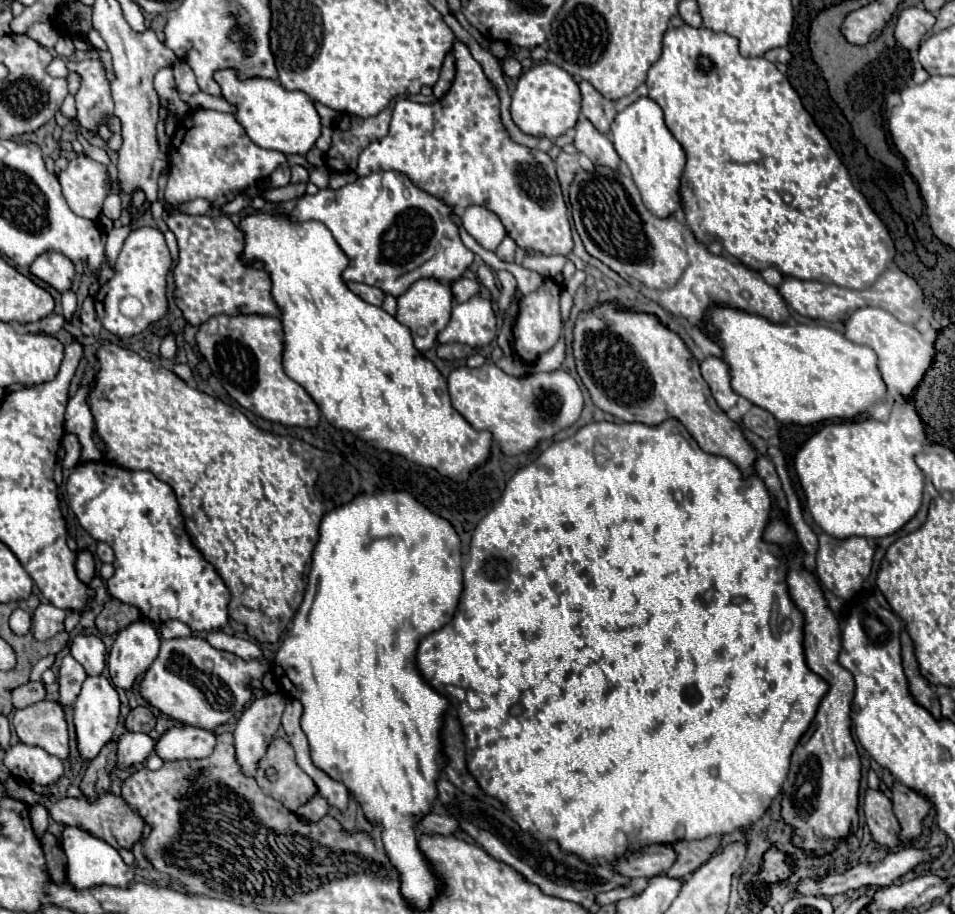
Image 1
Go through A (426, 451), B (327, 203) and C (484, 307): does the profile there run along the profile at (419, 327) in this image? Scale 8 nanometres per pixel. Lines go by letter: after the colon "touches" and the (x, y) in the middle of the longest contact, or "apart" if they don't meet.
A: touches (410, 334)
B: touches (420, 279)
C: touches (446, 325)

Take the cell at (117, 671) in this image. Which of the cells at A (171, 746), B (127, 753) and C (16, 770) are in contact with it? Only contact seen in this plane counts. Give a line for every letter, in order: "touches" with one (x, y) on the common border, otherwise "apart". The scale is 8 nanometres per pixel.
A: apart
B: apart
C: apart

